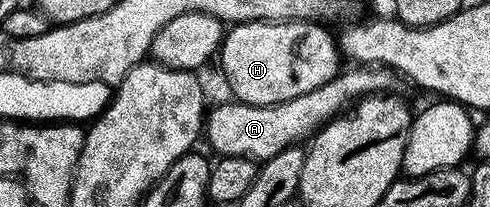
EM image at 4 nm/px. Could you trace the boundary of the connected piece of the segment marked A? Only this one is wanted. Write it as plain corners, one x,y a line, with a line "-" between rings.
386,67
344,68
338,77
329,79
321,87
297,99
289,99
276,105
244,105
230,103
219,105
205,117
205,141
216,149
219,157
249,157
256,163
267,161
282,149
292,148
299,140
310,138
319,132
327,122
340,116
361,97
387,95
397,82
395,70

